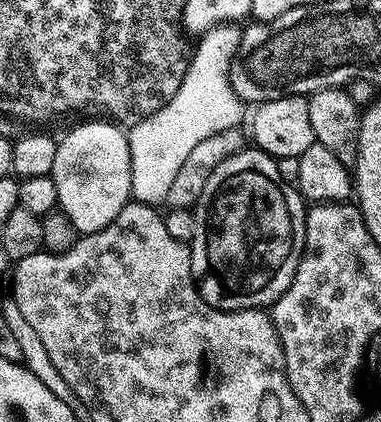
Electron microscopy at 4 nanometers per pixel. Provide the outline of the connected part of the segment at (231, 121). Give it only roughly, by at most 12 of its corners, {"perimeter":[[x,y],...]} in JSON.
{"perimeter":[[242,30],[197,39],[180,88],[129,127],[133,201],[165,203],[192,148],[241,127]]}

